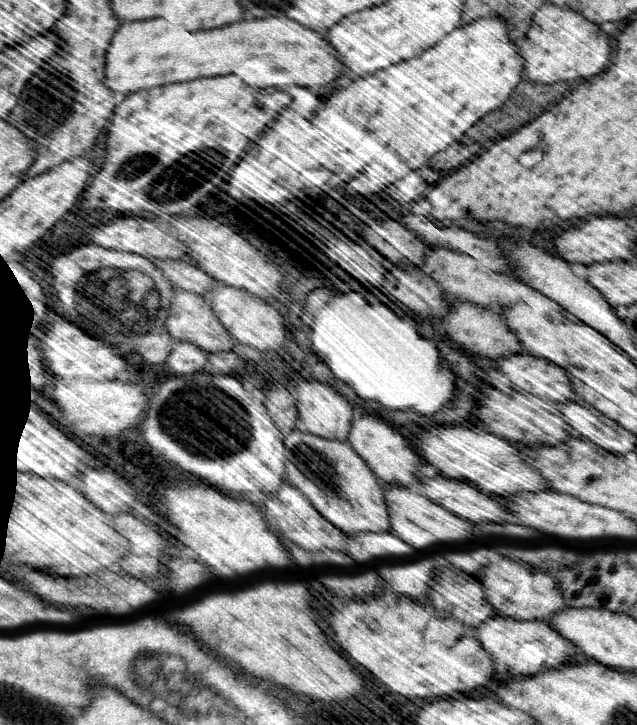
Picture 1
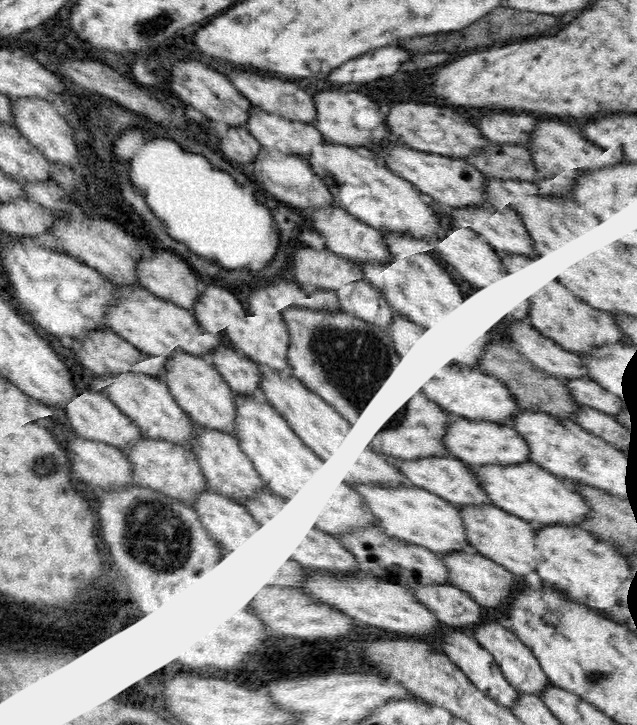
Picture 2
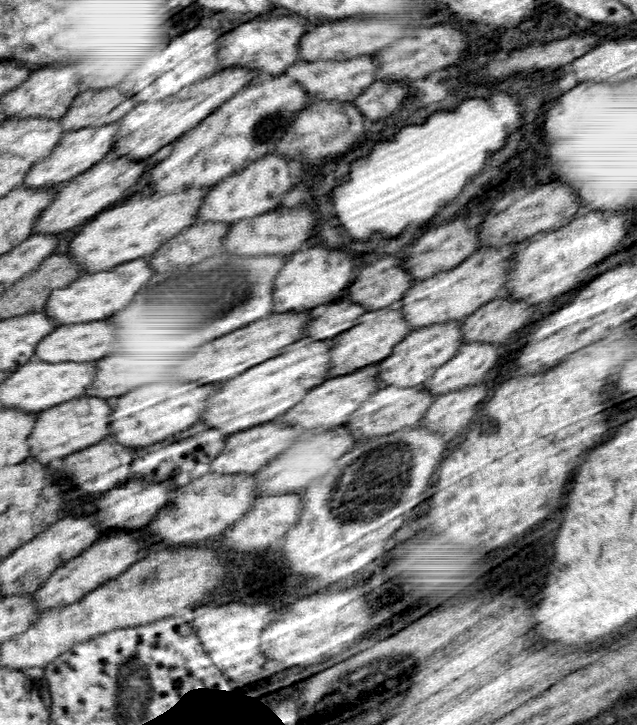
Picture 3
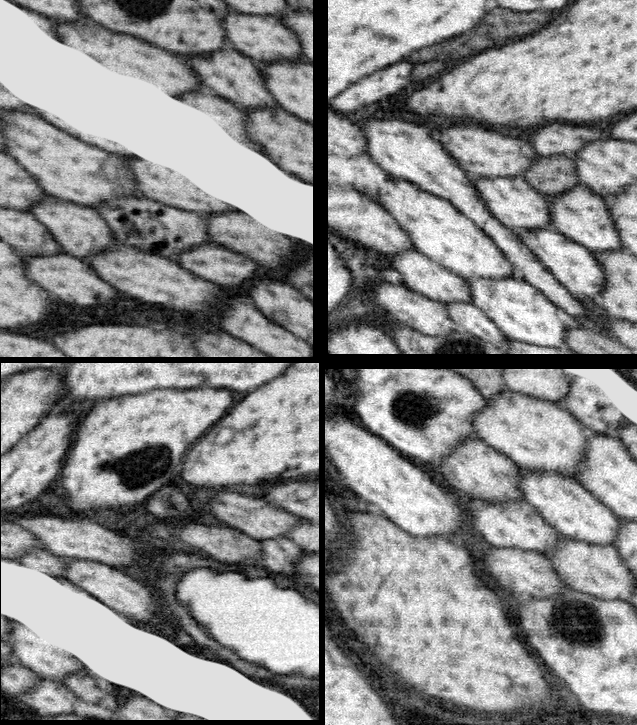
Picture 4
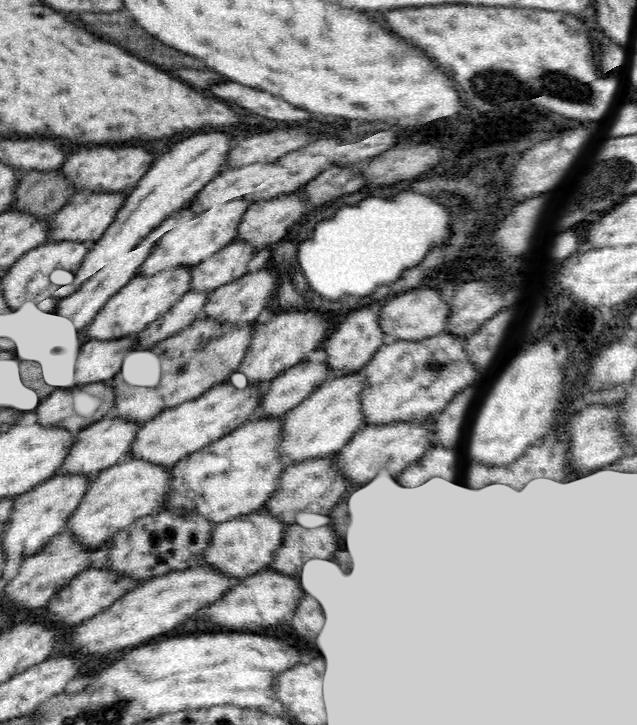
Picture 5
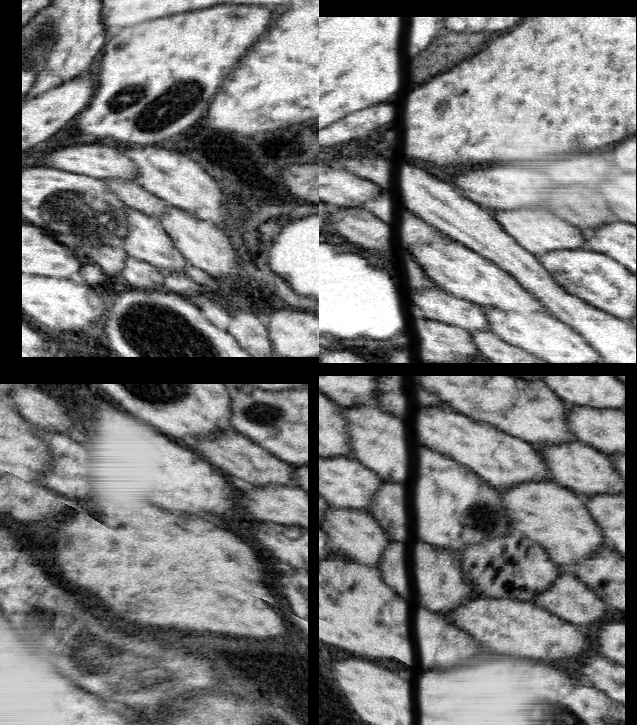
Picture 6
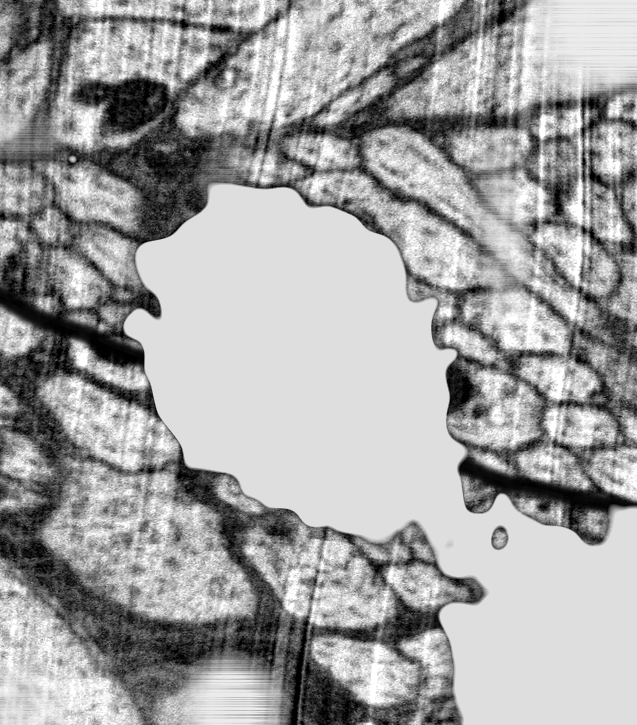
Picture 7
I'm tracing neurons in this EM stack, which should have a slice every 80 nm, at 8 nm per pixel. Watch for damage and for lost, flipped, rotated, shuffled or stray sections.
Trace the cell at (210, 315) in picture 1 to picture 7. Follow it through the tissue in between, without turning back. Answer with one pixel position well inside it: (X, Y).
(81, 287)

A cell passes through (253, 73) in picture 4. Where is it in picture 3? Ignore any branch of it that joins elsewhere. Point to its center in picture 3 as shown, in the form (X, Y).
(117, 374)

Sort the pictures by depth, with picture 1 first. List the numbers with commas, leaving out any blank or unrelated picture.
1, 6, 5, 7, 4, 2, 3

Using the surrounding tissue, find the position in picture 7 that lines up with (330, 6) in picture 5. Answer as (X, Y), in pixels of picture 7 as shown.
(274, 22)

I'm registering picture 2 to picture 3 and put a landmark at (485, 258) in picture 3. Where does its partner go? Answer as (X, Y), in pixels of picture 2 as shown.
(117, 280)

